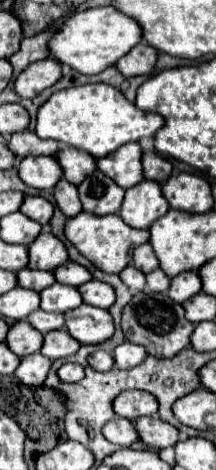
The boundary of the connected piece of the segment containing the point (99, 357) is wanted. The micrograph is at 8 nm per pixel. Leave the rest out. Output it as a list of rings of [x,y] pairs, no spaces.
[[[97,349],[91,357],[89,357],[89,365],[97,371],[109,371],[115,361],[113,361],[113,355],[109,351],[103,351],[103,349]]]

